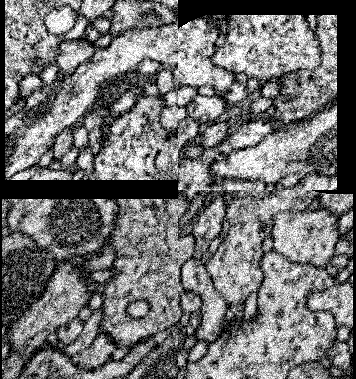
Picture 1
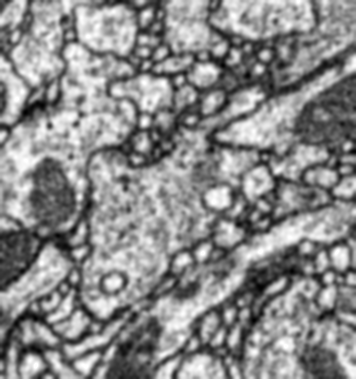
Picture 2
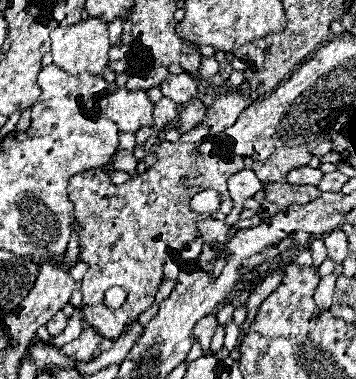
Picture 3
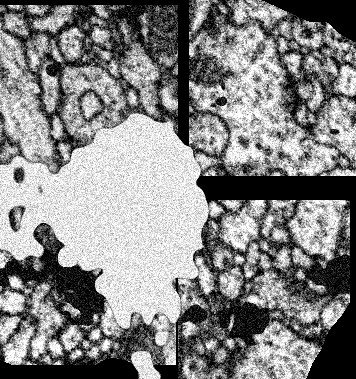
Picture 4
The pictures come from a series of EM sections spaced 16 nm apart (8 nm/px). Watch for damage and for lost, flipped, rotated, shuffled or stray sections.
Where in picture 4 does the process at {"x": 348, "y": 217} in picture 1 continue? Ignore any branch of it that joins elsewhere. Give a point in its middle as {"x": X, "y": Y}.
{"x": 299, "y": 260}

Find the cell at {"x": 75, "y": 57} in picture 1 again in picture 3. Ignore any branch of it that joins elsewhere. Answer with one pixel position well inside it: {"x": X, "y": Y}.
{"x": 214, "y": 232}

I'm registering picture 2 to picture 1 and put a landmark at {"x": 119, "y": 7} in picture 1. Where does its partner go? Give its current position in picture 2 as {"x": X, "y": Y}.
{"x": 281, "y": 190}

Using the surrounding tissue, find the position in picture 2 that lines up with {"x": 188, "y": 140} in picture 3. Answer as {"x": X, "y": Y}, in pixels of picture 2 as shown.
{"x": 204, "y": 126}

